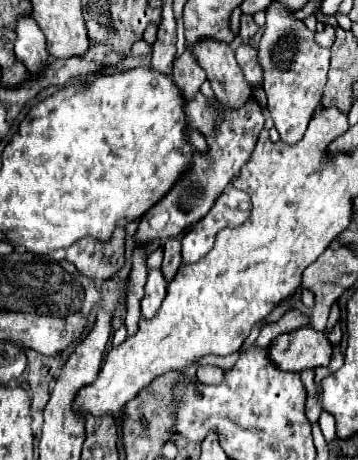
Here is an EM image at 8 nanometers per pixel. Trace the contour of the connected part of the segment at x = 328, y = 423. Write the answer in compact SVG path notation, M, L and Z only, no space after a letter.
M321 411L321 417L319 417L319 425L321 425L321 431L323 431L323 437L327 443L333 441L335 437L335 419L329 411Z

